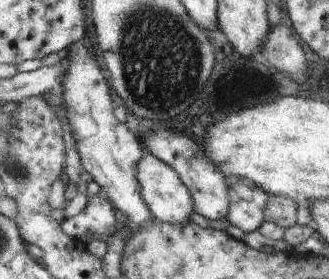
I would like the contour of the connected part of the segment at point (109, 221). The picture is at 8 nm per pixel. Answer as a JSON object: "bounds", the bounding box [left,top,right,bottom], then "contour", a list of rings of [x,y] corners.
{"bounds":[61,193,123,240],"contour":[[[98,193],[88,199],[84,211],[76,217],[61,222],[62,231],[76,240],[88,234],[108,239],[119,231],[123,218],[115,205]]]}

